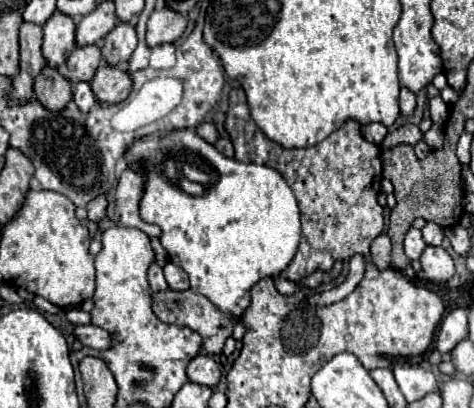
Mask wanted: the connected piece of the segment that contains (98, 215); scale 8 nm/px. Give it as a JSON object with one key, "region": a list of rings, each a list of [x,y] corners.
{"region":[[[102,195],[102,197],[96,197],[94,201],[90,201],[90,205],[86,205],[86,209],[88,209],[88,221],[100,221],[100,219],[104,219],[106,217],[106,205],[108,205],[108,201],[106,201],[106,197]]]}

